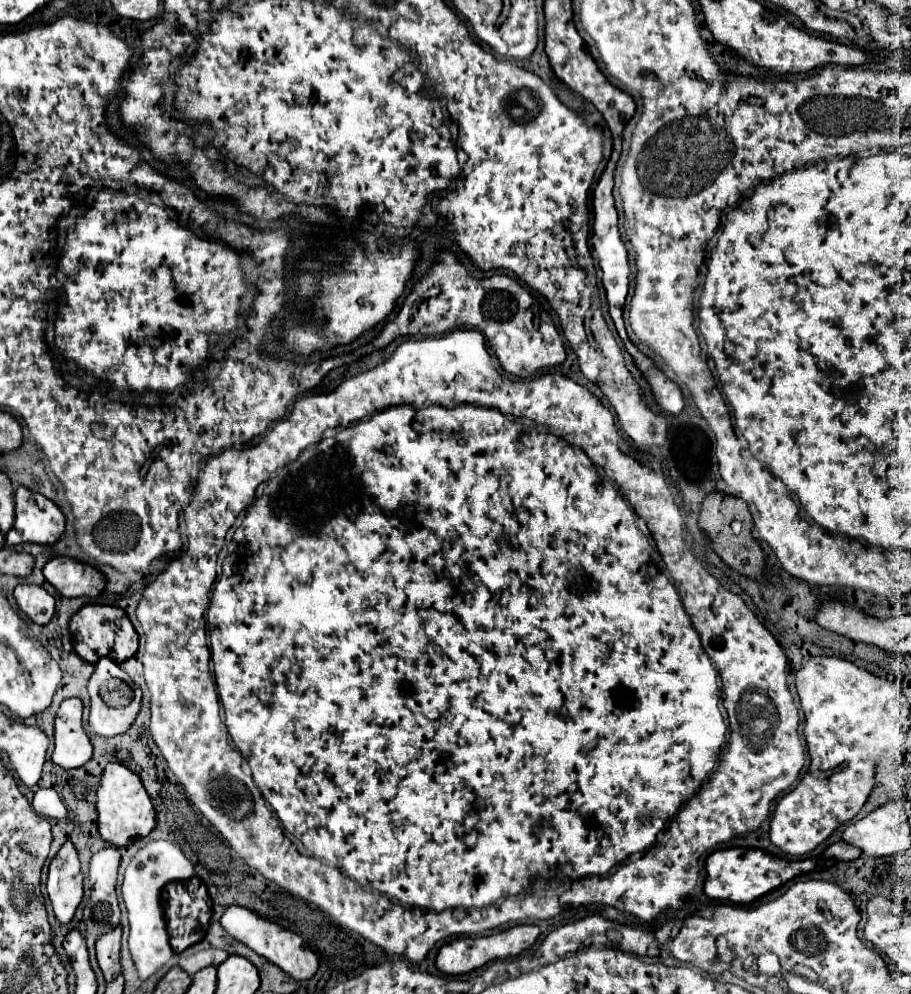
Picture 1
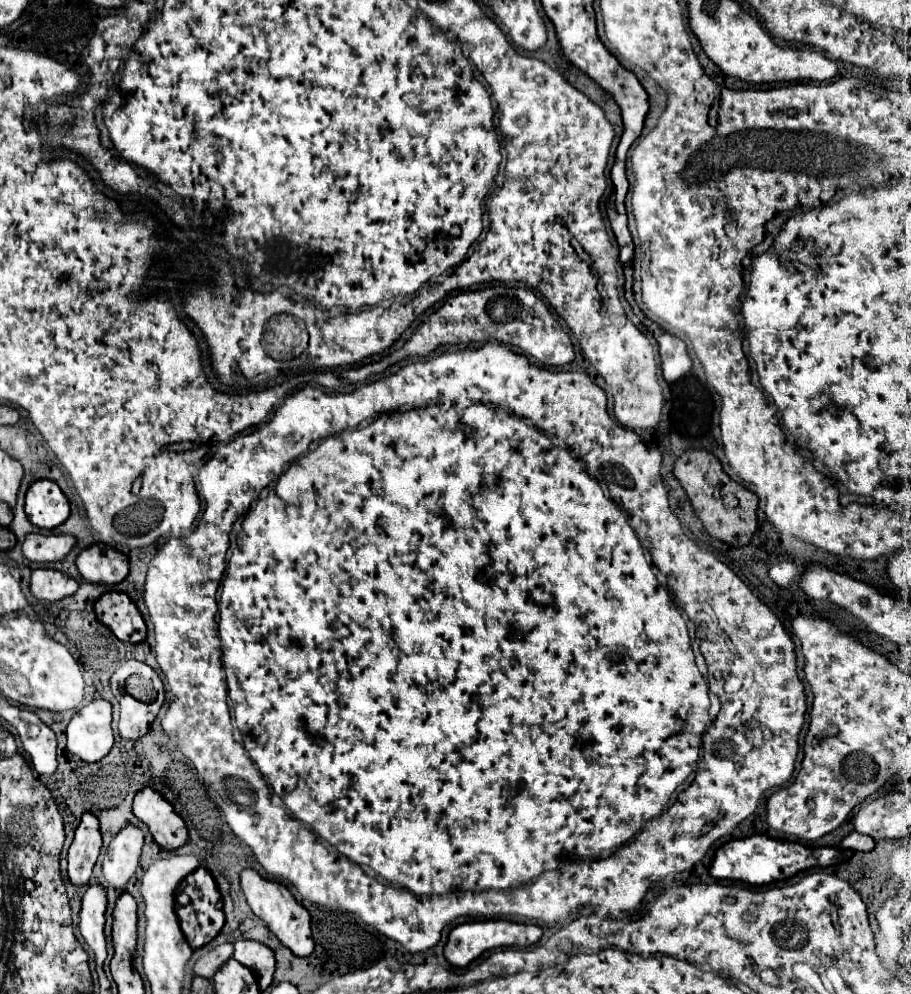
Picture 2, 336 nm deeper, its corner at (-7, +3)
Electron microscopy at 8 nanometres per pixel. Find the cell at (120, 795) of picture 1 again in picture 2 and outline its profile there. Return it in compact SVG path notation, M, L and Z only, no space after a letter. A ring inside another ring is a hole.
M143 788L141 792L137 792L133 800L133 812L141 822L149 826L151 836L161 848L175 850L189 840L183 818L159 792L151 788Z

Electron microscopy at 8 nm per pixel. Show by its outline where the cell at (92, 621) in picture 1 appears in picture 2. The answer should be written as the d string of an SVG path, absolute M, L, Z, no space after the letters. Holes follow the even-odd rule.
M107 592L95 602L97 618L123 642L143 642L147 626L135 602L123 592Z

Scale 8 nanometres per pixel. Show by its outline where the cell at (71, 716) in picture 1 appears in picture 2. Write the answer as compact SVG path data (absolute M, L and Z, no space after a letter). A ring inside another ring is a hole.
M93 700L83 706L67 726L67 750L85 762L99 762L113 746L111 704Z

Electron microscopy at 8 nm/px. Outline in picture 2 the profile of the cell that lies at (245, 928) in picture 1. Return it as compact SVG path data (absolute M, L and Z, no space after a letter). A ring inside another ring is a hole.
M247 868L241 872L241 888L247 896L247 904L251 910L269 926L269 930L297 956L309 956L313 952L313 938L311 938L311 916L309 912L293 898L287 886L261 878L255 870Z

